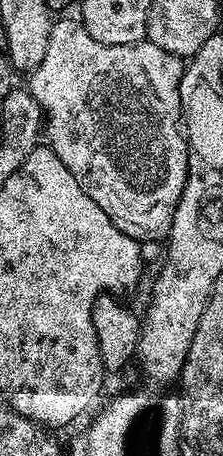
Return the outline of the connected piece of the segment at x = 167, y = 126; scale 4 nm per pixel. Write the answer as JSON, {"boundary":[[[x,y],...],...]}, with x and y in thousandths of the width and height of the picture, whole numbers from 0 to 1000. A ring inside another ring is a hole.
{"boundary":[[[332,42],[332,46],[247,44],[229,53],[215,105],[197,110],[197,129],[179,129],[170,145],[130,162],[130,200],[152,211],[152,224],[170,228],[170,237],[197,250],[202,316],[260,342],[269,357],[287,357],[287,366],[305,366],[305,375],[323,375],[323,393],[341,393],[341,401],[359,401],[377,428],[395,428],[395,436],[413,436],[413,445],[430,445],[430,454],[448,454],[448,463],[466,463],[466,471],[484,471],[484,480],[502,480],[502,489],[525,502],[556,507],[556,515],[574,515],[596,529],[623,533],[740,531],[758,522],[762,500],[780,487],[780,465],[825,419],[843,379],[843,340],[834,338],[834,296],[803,204],[821,149],[821,127],[735,112],[735,103],[700,103],[677,90],[619,90],[605,99],[430,94],[430,86],[413,86],[413,77],[395,77],[363,44]]]}

